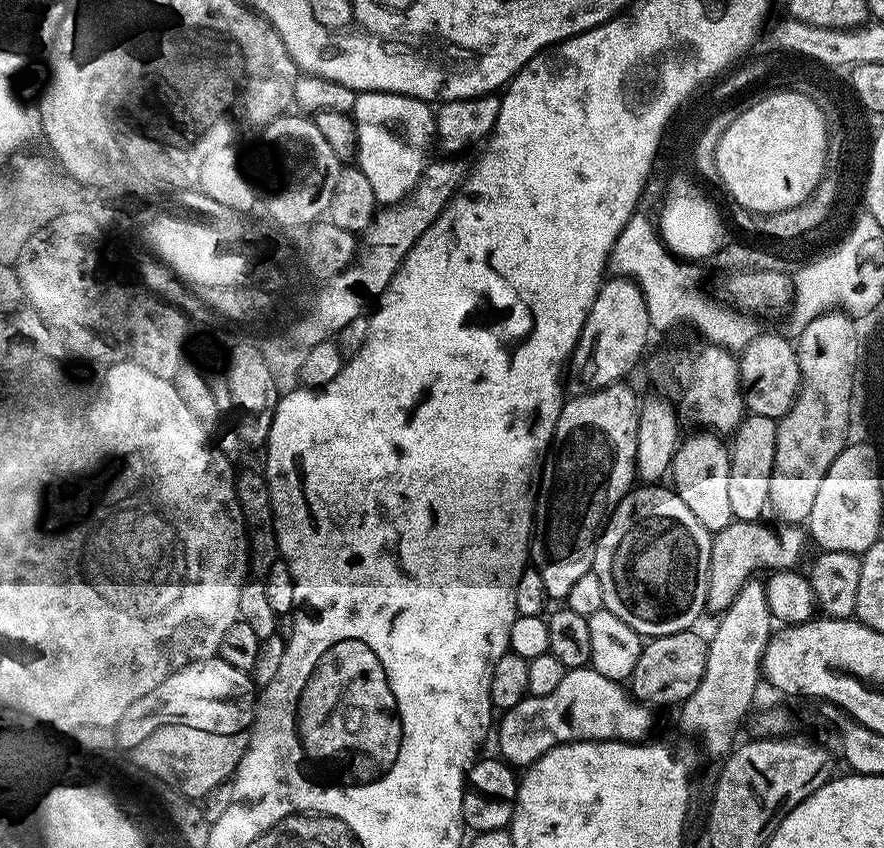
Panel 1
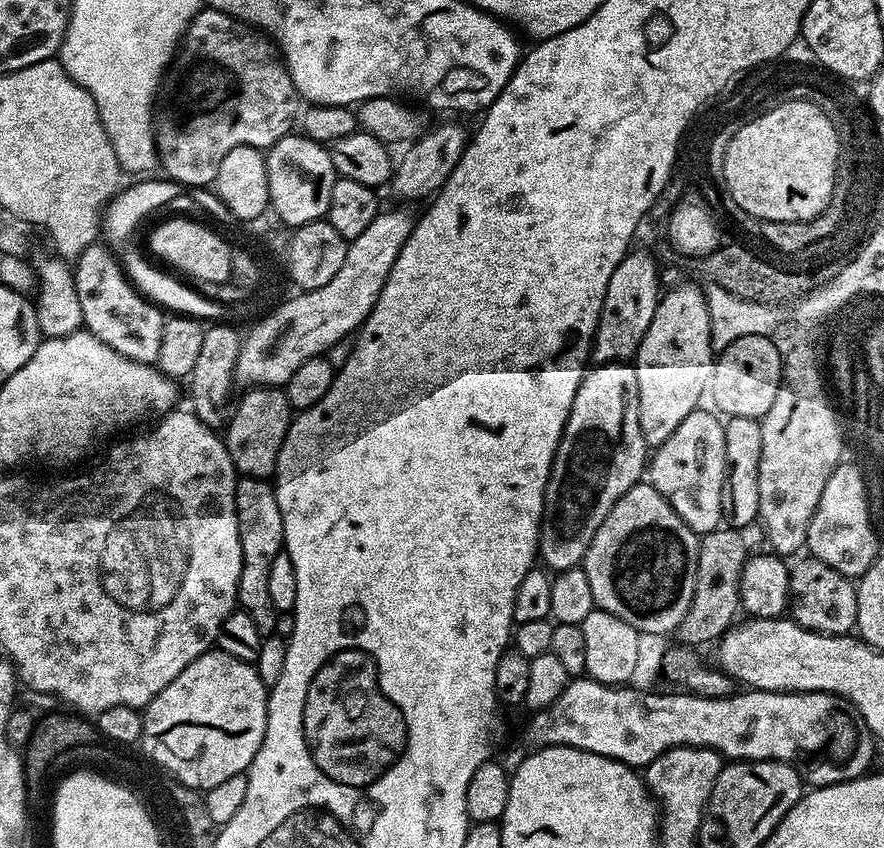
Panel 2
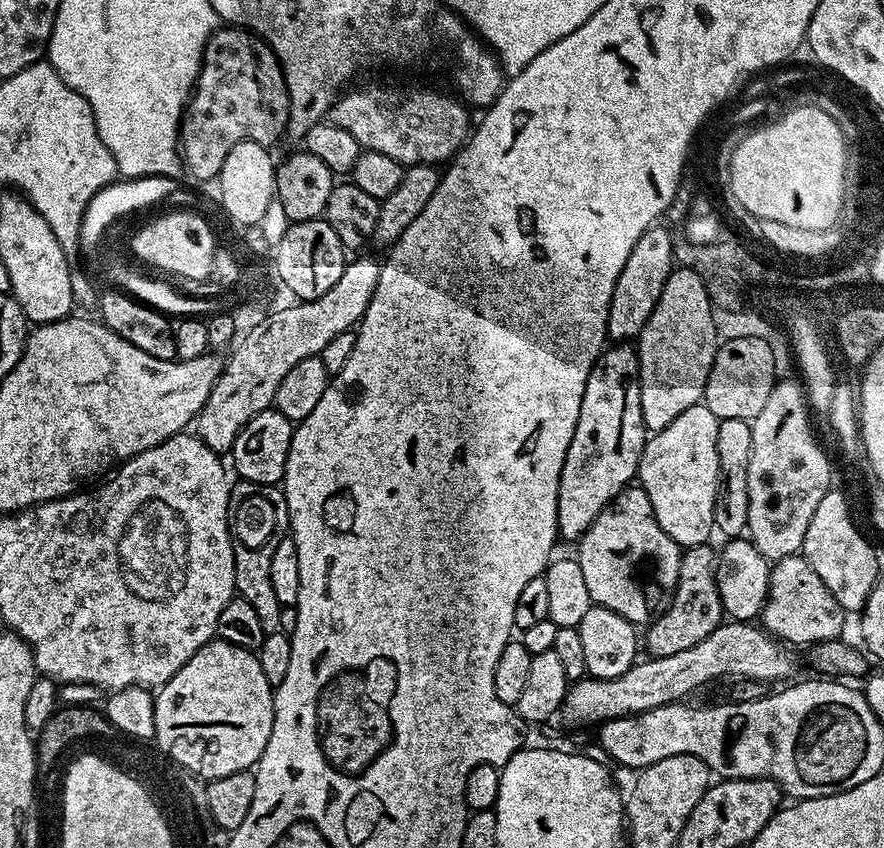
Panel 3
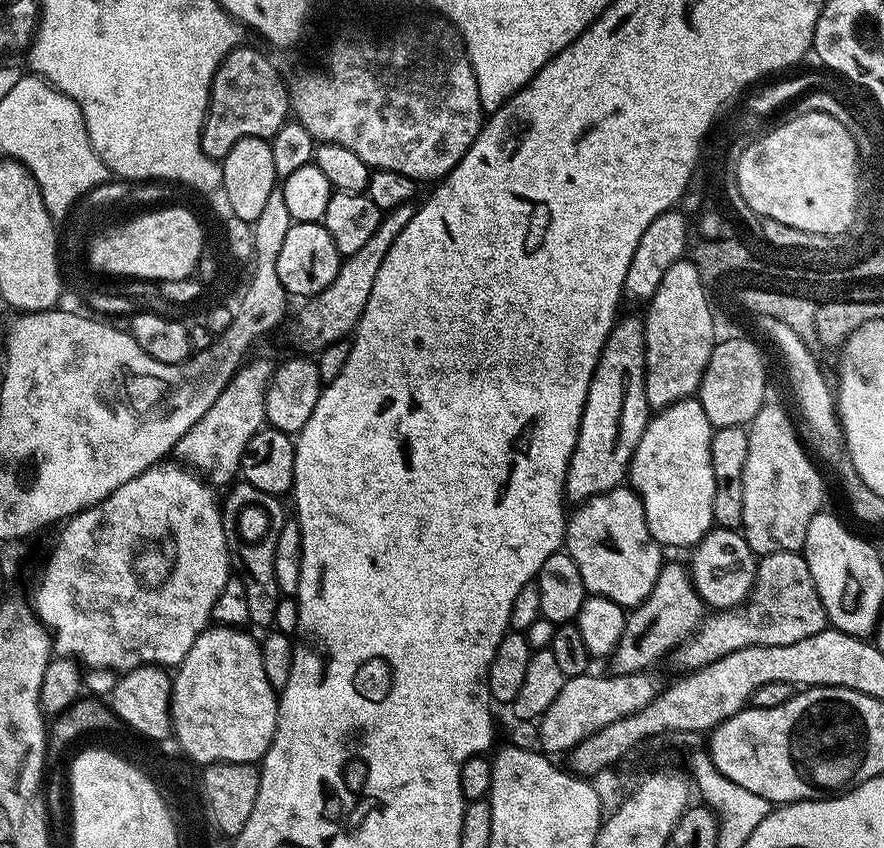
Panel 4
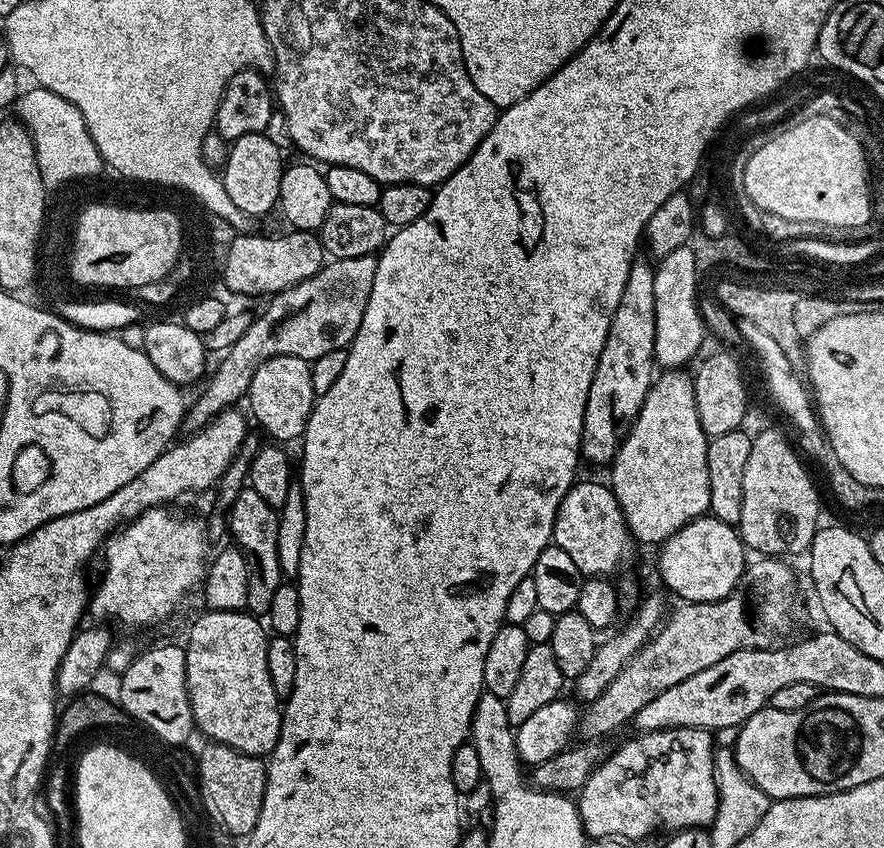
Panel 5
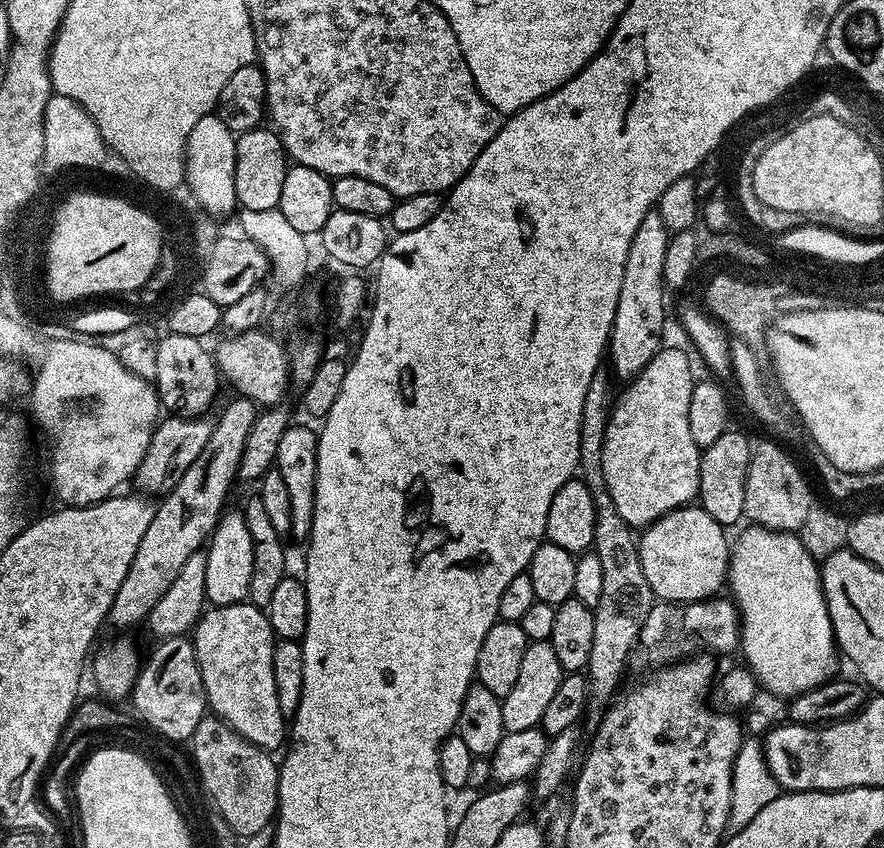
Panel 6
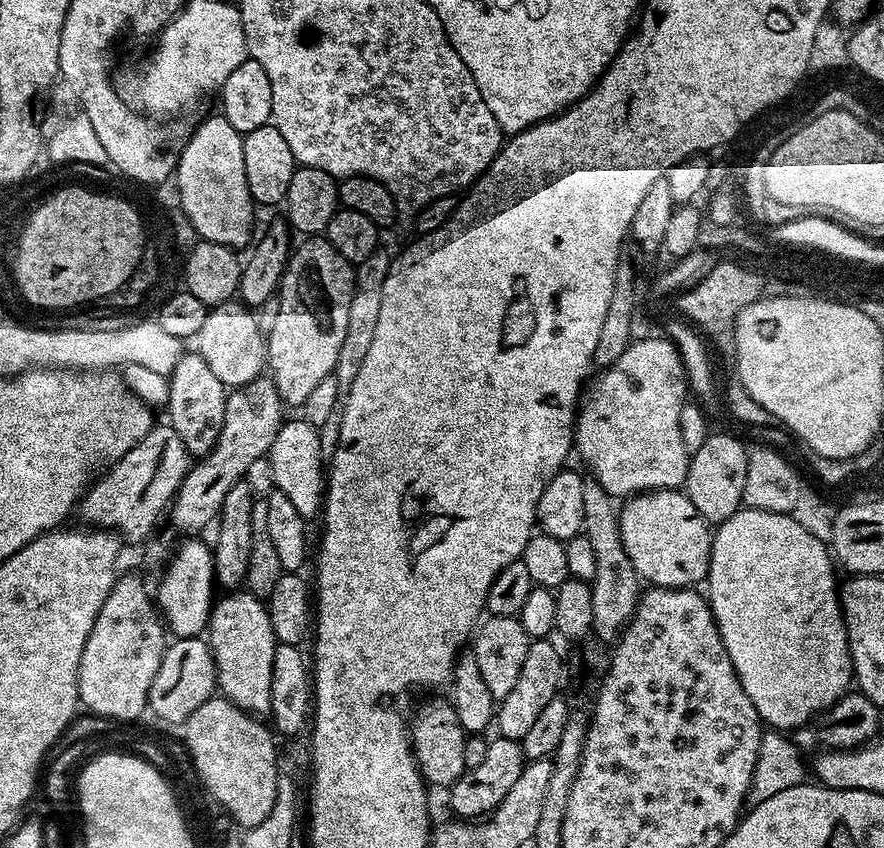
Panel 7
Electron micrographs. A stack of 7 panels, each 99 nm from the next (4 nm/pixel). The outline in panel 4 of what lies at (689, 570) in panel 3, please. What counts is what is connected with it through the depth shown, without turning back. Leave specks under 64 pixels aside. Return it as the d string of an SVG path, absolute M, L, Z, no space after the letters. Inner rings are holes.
M667 561L660 568L658 582L654 584L654 589L650 594L634 609L629 611L625 617L622 638L610 657L610 668L613 675L638 673L651 669L652 664L660 658L664 659L684 640L688 639L700 627L701 621L706 615L706 605L698 595L696 588L692 584L689 569L678 562Z

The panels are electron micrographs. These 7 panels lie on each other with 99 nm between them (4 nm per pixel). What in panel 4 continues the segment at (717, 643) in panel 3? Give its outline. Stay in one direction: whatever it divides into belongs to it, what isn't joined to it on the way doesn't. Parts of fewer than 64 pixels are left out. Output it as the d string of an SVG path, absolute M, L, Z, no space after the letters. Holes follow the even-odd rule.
M651 671L630 674L606 674L606 676L570 676L565 679L562 690L558 690L558 698L550 702L544 715L538 721L540 727L539 747L545 753L561 752L567 754L578 742L590 738L602 726L610 726L610 722L618 722L618 718L626 718L642 706L654 702L662 689L662 682Z

